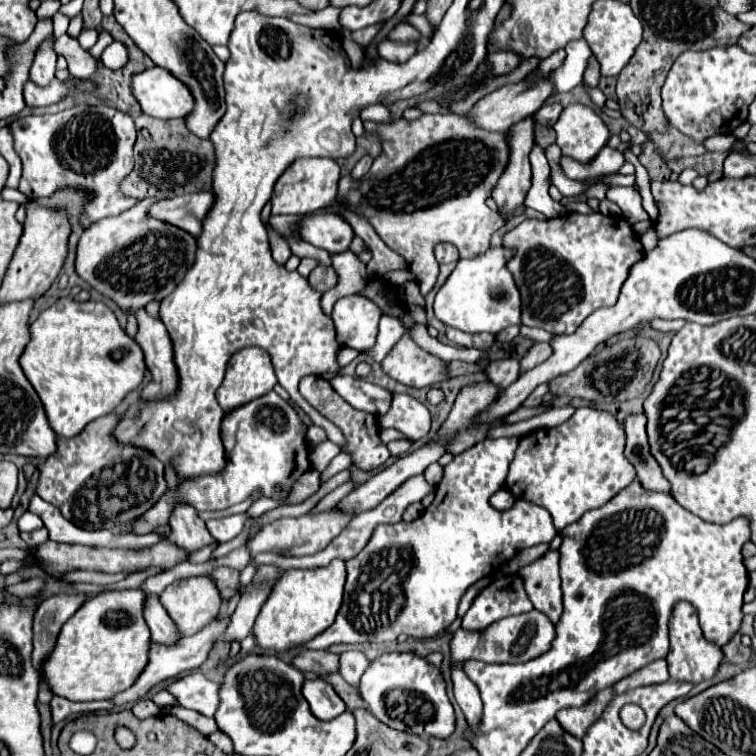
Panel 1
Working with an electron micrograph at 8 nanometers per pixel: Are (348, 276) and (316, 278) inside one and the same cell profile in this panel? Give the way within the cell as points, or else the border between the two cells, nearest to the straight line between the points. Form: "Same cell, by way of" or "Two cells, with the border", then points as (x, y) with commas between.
Two cells, with the border (322, 293), (337, 285), (337, 274), (335, 274), (335, 270), (331, 266)

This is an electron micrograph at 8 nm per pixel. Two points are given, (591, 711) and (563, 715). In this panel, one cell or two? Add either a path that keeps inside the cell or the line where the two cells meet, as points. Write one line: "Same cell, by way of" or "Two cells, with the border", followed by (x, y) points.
Same cell, by way of (577, 714)

